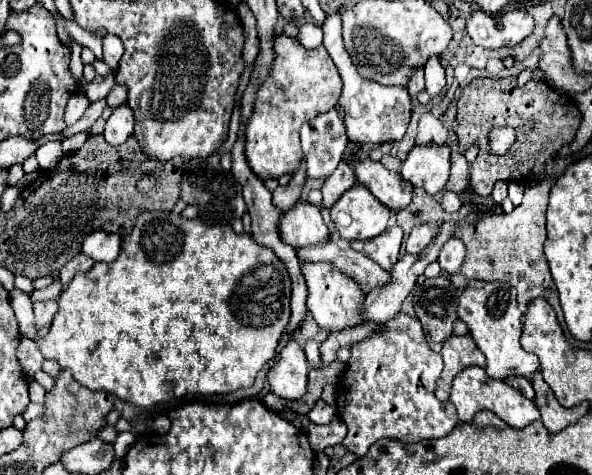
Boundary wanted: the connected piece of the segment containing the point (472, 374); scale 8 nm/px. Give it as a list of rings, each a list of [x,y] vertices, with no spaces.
[[[466,367],[464,371],[460,371],[456,377],[454,377],[454,383],[452,383],[452,395],[450,395],[450,401],[454,403],[456,411],[458,411],[458,419],[468,423],[472,421],[472,417],[482,411],[482,409],[488,409],[492,413],[496,413],[504,423],[508,423],[510,427],[526,427],[530,425],[532,421],[538,421],[540,419],[540,413],[534,405],[534,401],[528,401],[524,395],[520,395],[514,387],[506,385],[504,381],[498,381],[498,379],[490,379],[482,367]]]

